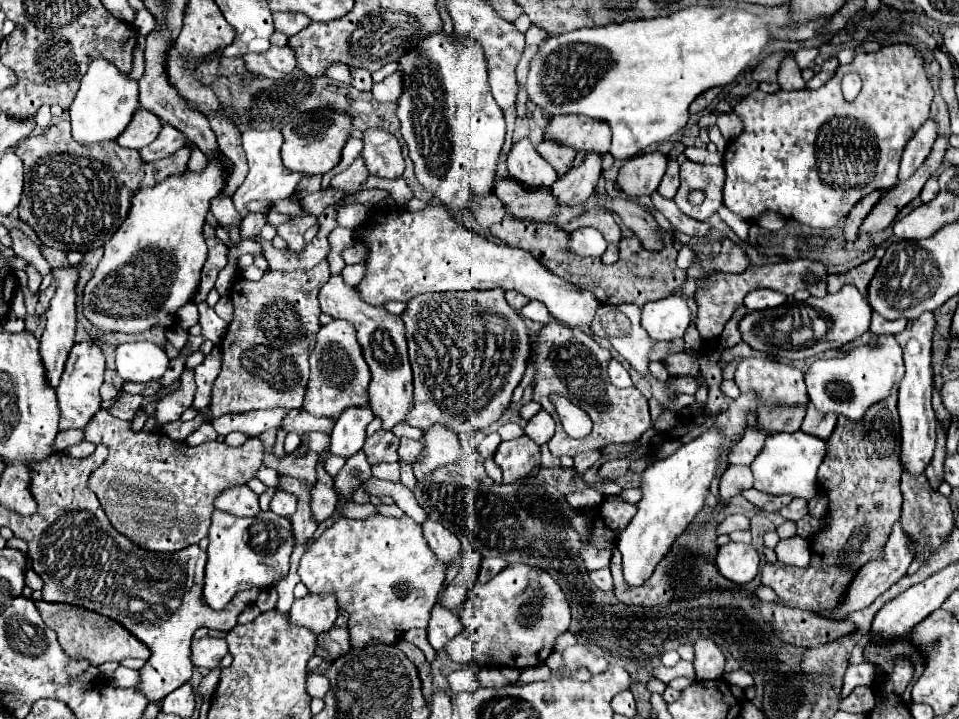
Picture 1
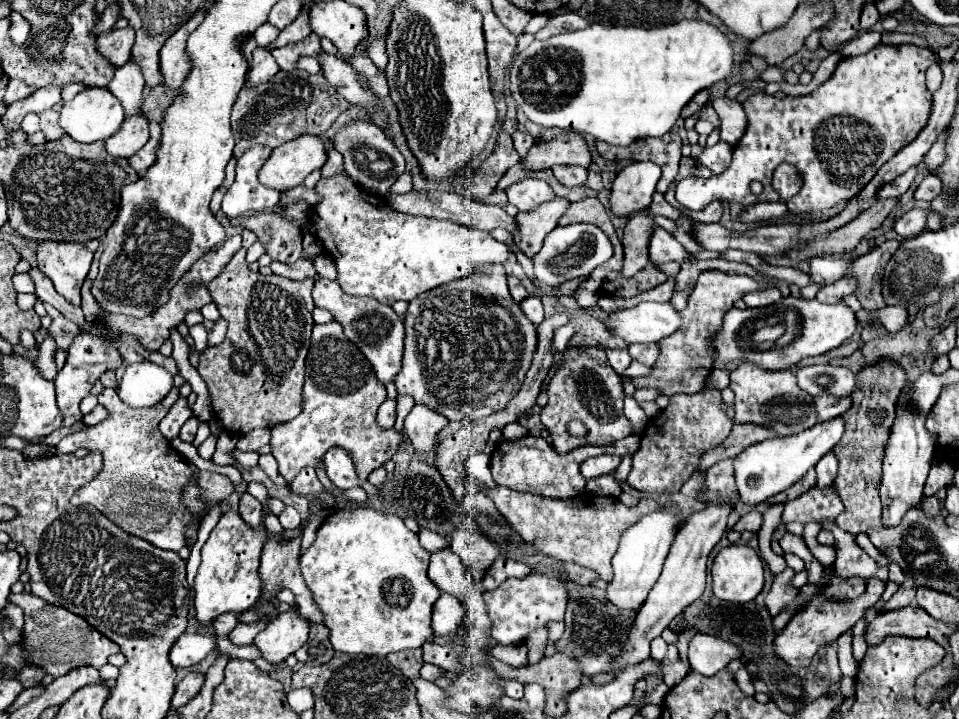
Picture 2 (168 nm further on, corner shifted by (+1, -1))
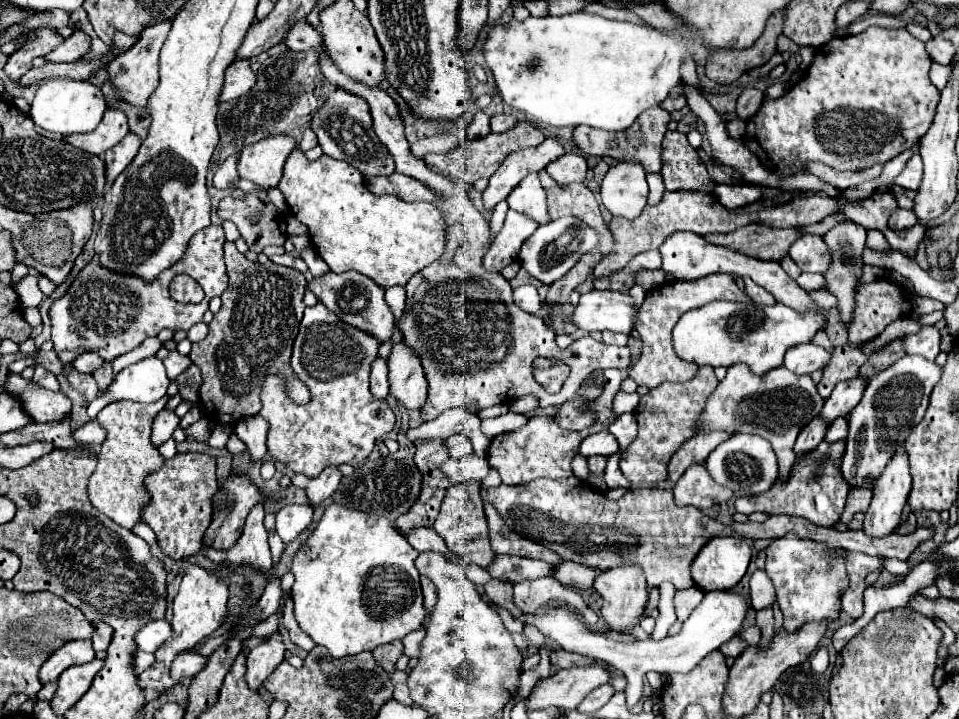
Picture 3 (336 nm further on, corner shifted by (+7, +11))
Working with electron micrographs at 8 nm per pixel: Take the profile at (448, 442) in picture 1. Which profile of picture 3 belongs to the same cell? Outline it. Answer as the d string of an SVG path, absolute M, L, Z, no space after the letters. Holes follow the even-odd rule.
M404 342L392 346L388 358L390 370L390 396L410 410L420 410L426 404L426 378L420 360L410 352Z

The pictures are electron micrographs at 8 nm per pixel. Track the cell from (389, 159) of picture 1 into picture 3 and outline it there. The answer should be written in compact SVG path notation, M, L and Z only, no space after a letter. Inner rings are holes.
M338 88L312 118L312 130L316 132L324 154L336 160L346 160L350 166L360 170L362 176L390 176L394 172L394 158L390 152L386 152L386 146L374 134L366 100Z

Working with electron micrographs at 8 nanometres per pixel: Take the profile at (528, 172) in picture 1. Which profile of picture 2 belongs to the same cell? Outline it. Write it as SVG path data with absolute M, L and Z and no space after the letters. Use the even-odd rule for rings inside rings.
M522 180L518 184L508 186L506 194L508 194L508 202L516 206L520 212L536 210L540 204L556 198L552 188L544 180Z

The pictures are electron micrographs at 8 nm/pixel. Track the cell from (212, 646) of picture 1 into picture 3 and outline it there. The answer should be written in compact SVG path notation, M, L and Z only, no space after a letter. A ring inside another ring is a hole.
M158 620L158 622L146 624L136 634L136 644L144 652L156 652L168 638L170 638L170 622Z

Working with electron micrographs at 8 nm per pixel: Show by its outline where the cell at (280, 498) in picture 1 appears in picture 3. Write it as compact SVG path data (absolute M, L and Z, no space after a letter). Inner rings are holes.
M288 504L282 506L276 514L276 532L288 544L294 540L308 524L312 522L312 508L310 506L298 506L298 504Z

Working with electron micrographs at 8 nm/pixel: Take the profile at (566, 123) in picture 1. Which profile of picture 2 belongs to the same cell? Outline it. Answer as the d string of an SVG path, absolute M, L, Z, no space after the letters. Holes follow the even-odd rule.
M570 132L570 134L560 134L550 142L542 142L540 146L532 146L522 166L530 172L538 172L538 170L552 168L556 164L588 168L590 162L592 162L592 152L586 140Z

